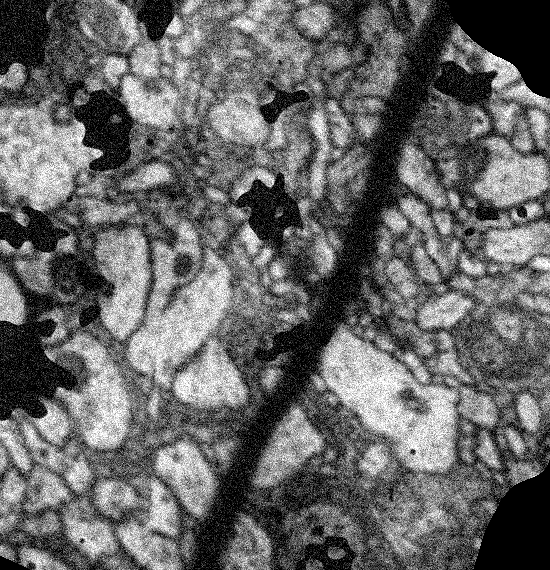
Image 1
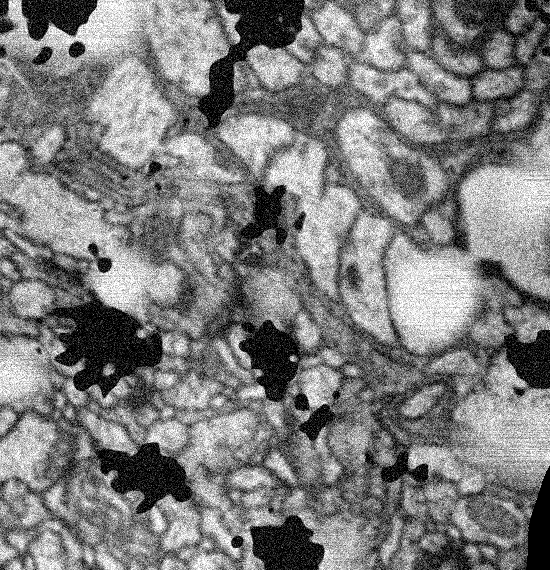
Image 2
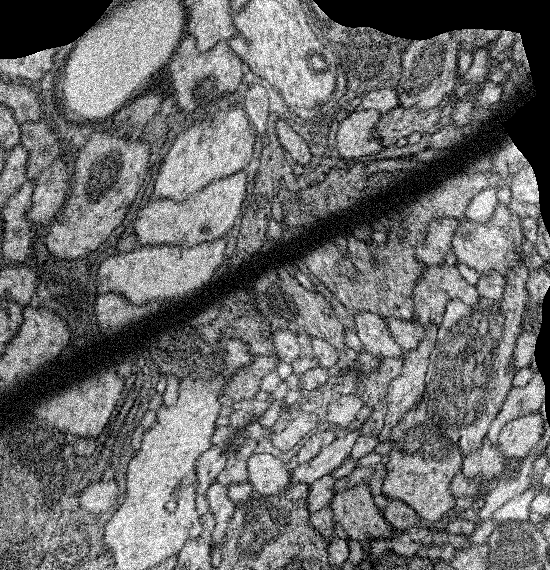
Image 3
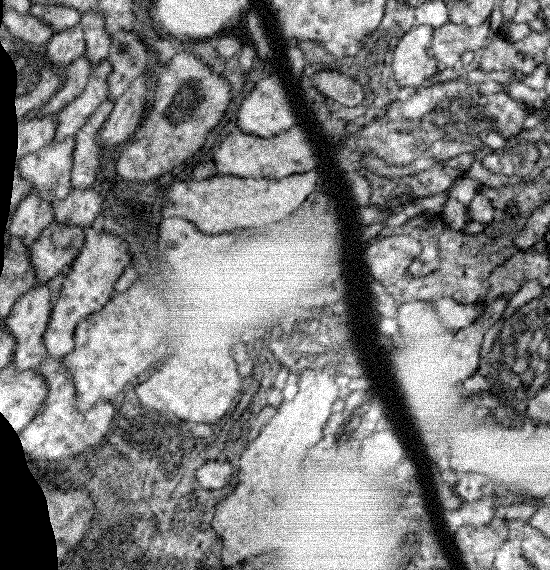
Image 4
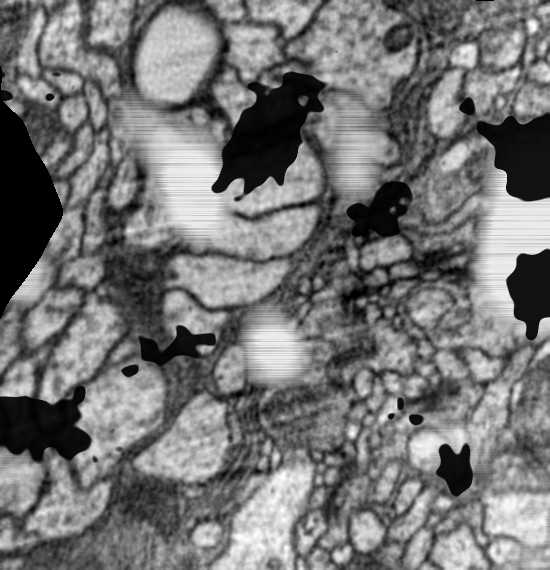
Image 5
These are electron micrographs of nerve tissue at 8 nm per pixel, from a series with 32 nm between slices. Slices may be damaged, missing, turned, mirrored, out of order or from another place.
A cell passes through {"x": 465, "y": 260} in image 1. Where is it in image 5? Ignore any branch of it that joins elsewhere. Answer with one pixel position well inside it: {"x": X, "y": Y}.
{"x": 417, "y": 551}

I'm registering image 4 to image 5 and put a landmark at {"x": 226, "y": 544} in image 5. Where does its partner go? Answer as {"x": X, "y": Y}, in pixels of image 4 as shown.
{"x": 234, "y": 485}

